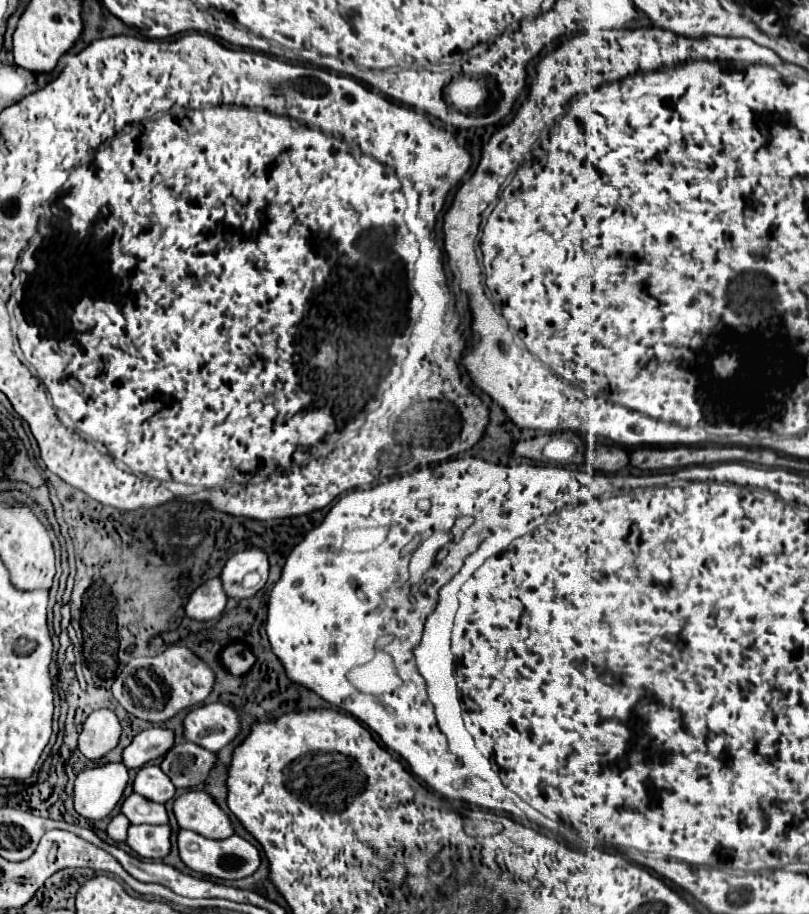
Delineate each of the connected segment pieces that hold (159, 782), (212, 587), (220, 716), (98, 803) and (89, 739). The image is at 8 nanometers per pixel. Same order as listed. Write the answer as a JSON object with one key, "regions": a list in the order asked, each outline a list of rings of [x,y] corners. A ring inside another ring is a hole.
{"regions":[[[[159,765],[141,767],[133,781],[133,789],[135,793],[157,803],[167,803],[175,795],[173,781],[161,771]]],[[[213,577],[191,593],[185,605],[185,615],[197,621],[209,621],[219,617],[225,605],[227,605],[227,595],[225,589],[221,587],[221,577]]],[[[225,703],[193,709],[185,717],[185,739],[209,751],[221,751],[241,733],[241,713]]],[[[105,763],[85,769],[75,779],[75,809],[79,815],[99,821],[107,817],[129,783],[129,769],[123,763]]],[[[97,709],[93,711],[79,735],[79,751],[87,759],[101,759],[111,749],[117,747],[119,737],[123,733],[121,721],[113,709]]]]}

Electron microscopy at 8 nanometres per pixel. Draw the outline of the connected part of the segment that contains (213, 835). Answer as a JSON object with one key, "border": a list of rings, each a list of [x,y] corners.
{"border":[[[187,791],[173,803],[181,829],[191,829],[209,839],[227,839],[235,833],[229,815],[207,791]]]}

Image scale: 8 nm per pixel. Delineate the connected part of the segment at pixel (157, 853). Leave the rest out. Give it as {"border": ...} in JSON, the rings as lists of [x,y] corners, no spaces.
{"border":[[[131,825],[127,843],[145,859],[163,859],[171,851],[169,825]]]}

